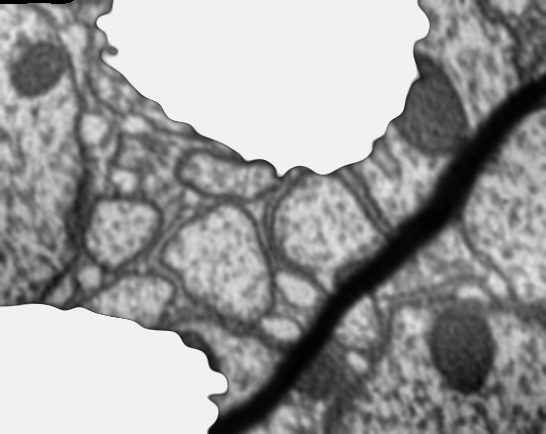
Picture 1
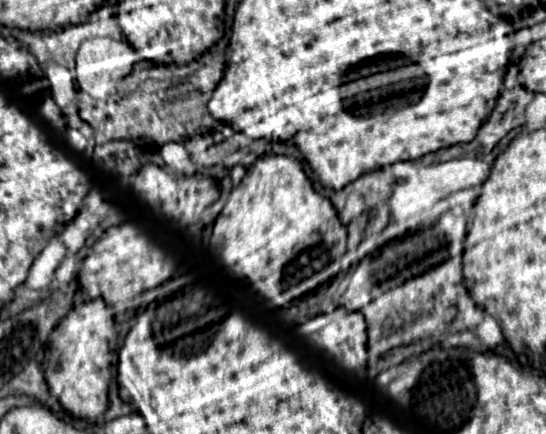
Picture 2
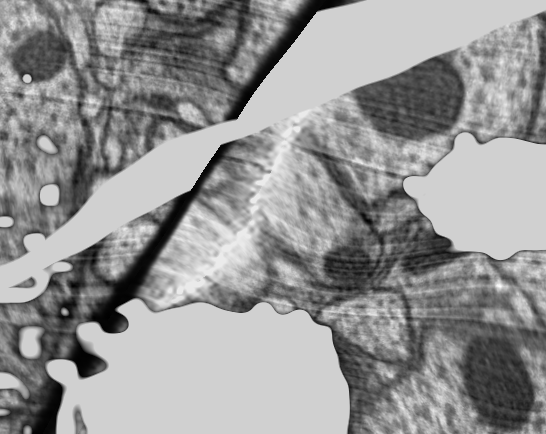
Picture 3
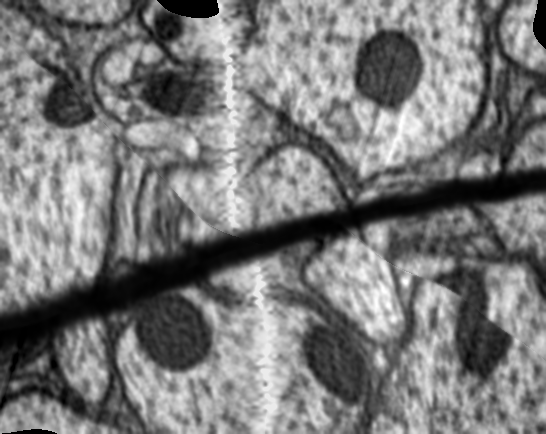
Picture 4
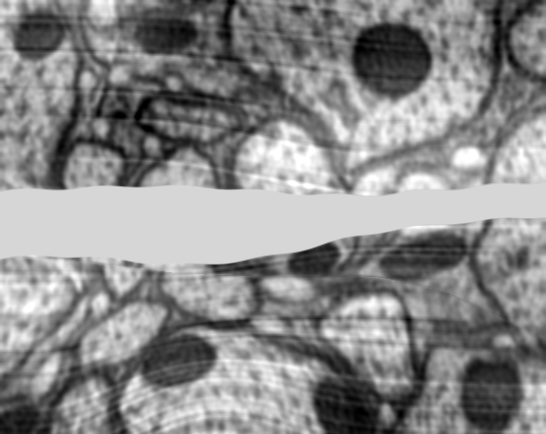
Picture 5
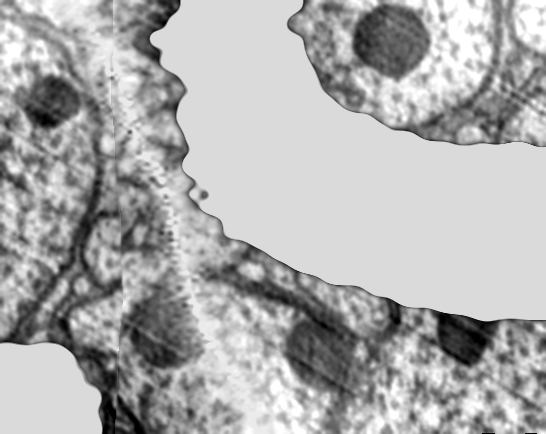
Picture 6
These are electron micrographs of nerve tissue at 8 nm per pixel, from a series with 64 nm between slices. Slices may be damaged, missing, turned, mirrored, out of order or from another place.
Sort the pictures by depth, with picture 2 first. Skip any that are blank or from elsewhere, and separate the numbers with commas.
2, 3, 1, 5, 6, 4

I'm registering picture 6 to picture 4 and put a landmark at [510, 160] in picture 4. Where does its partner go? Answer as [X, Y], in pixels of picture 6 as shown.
[508, 122]

